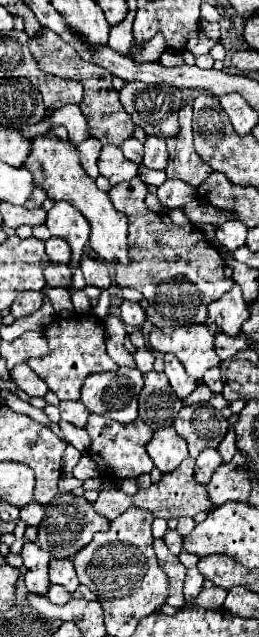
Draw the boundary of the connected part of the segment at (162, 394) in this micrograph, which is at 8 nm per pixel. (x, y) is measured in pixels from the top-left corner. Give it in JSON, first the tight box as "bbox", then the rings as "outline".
{"bbox":[138,372,182,430],"outline":[[[164,372],[144,374],[144,388],[138,396],[138,416],[154,430],[170,426],[182,410],[182,402],[172,392]]]}

